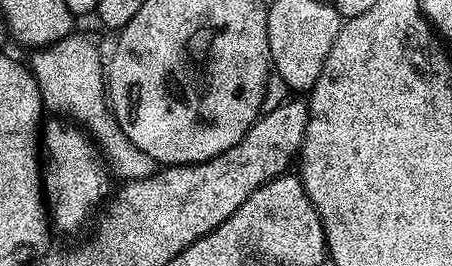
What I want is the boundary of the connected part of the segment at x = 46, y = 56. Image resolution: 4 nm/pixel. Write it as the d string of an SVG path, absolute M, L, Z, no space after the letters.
M73 34L62 39L57 44L48 45L46 48L35 49L29 56L28 67L32 71L32 76L38 82L40 96L44 100L44 105L53 113L66 115L69 119L75 120L79 125L85 126L87 131L97 140L101 151L108 156L108 166L111 173L122 177L123 181L144 180L158 170L156 160L150 158L134 146L124 131L118 126L115 116L110 114L106 91L106 70L104 67L104 57L102 58L97 46L88 38Z

